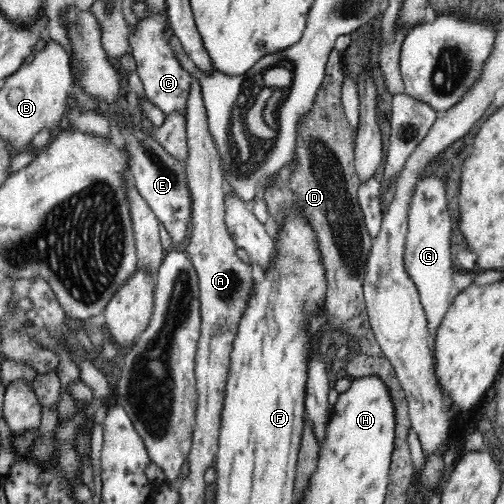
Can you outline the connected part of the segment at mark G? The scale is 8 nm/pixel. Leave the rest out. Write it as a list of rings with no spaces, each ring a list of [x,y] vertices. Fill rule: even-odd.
[[[425,177],[415,189],[412,207],[408,212],[409,234],[404,247],[406,271],[412,277],[421,298],[421,304],[428,319],[428,331],[433,340],[439,322],[444,318],[455,300],[456,290],[452,287],[452,276],[456,267],[452,267],[450,237],[452,222],[448,215],[444,182],[438,178]]]

